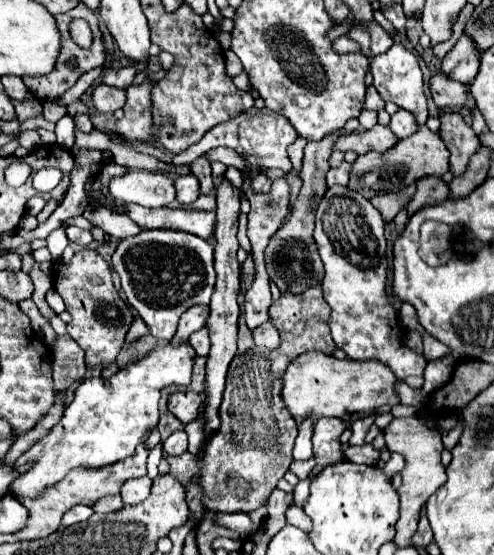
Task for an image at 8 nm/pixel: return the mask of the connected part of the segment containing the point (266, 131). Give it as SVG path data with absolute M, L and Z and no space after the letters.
M250 108L246 112L242 112L240 116L220 124L220 126L214 126L210 132L206 132L206 136L196 142L192 148L184 150L182 154L170 154L170 152L164 152L162 148L158 146L150 146L150 144L126 144L126 148L132 148L140 154L146 154L146 156L152 156L160 162L166 162L166 164L172 164L172 166L188 166L192 164L192 160L196 160L198 156L204 156L208 150L212 148L218 148L218 146L226 146L226 148L234 148L238 154L242 154L250 168L252 168L252 174L256 174L256 166L264 166L264 168L280 168L284 172L290 172L292 170L292 164L290 164L290 158L288 158L288 152L286 148L298 138L296 130L292 128L292 124L288 124L288 120L284 116L278 116L276 112L270 112L270 110L258 110L258 108Z

